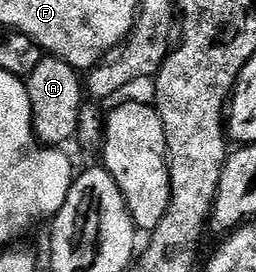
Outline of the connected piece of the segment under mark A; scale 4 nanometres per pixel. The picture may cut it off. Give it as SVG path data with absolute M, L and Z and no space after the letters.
M45 54L39 66L31 70L27 87L33 111L33 132L38 140L50 148L61 148L68 140L72 141L79 126L79 114L83 107L81 99L87 96L82 73L59 57Z

